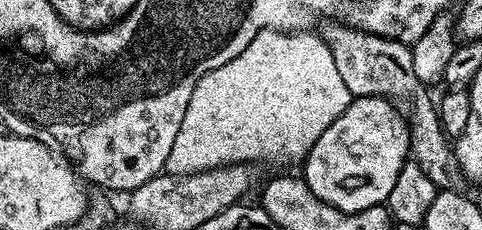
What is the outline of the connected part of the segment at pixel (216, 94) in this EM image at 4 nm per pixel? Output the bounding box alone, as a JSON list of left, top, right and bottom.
[166,28,353,176]

